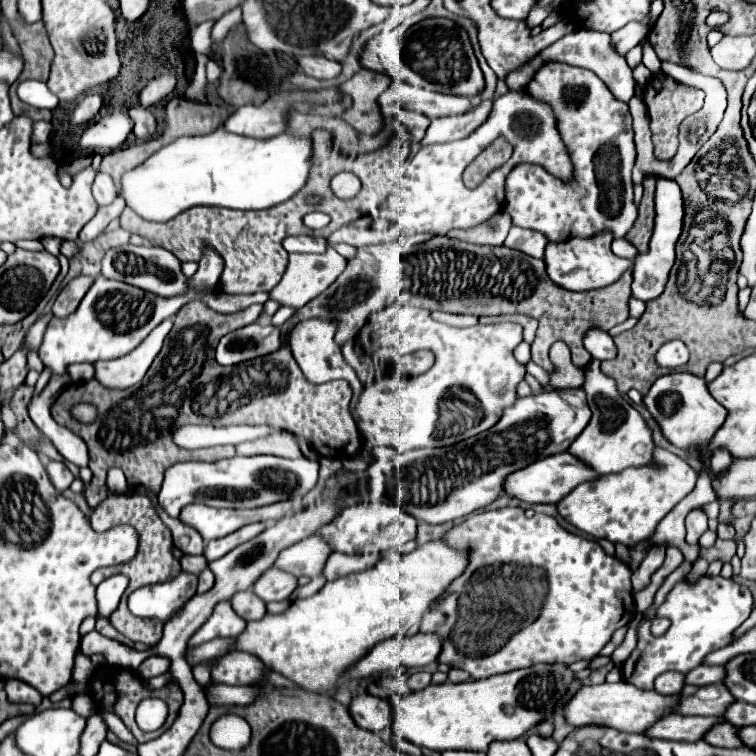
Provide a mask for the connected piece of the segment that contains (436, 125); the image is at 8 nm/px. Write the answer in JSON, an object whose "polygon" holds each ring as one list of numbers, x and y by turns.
{"polygon":[[483,100,481,106,469,110,467,114,431,120,427,134,419,144,429,146,429,144,437,144,437,142,453,142,459,138,467,138,471,132,475,132,475,128,479,128,485,122,485,118,491,112,492,104,491,100]]}

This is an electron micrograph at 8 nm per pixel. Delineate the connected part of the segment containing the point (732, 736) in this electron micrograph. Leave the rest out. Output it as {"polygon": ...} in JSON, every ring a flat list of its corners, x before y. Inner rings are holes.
{"polygon":[[723,722,723,724,715,726,713,730,709,730,705,740,713,746,719,746,719,748,743,748,745,744,737,738,737,732,739,732,739,728,735,728,729,722,727,724]]}

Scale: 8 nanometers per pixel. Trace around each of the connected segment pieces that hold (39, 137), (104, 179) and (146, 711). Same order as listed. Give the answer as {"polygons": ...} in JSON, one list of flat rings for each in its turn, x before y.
{"polygons":[[[37,122,33,128,31,142,47,142,49,134,51,134,51,124,49,122]],[[99,172,95,182,93,182,93,196,97,200,99,206,105,206,105,204,111,204,117,196,117,188,113,184,113,178,109,174,103,174]],[[145,698,137,707,135,720,141,730,151,732,164,724,167,715,166,702,158,698]]]}

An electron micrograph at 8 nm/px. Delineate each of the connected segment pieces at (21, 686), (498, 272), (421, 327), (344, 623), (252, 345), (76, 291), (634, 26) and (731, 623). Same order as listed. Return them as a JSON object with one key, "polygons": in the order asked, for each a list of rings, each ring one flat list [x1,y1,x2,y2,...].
{"polygons":[[[5,680,5,692,9,696,11,702,29,702,29,704,39,704,43,700,43,696,29,684,21,682,21,680]],[[435,236,429,240,429,256,433,258,433,286,429,290,433,310,443,308,443,312,473,316,527,314,537,318,539,328,537,338,531,344,531,358,549,374,553,372,553,364,549,362,549,348,553,342,563,340,571,348,573,364,583,368,591,360,591,354,583,348,585,332,593,324,609,330,629,318,627,300,631,298,631,270,607,288,569,292,549,280,543,260,505,246,475,246,463,240]],[[395,302,371,316,363,330,359,330,355,340,367,354,377,358,381,364,391,364,395,358,415,350,431,350,435,354,435,364,427,374,415,376,411,380,399,374,385,374,383,378,365,386,355,412,359,416,359,432,363,444,369,450,375,446,393,446,397,452,403,454,415,448,451,446,459,440,477,436,479,432,493,428,499,422,503,410,515,404,515,388,525,378,525,366,519,364,513,356,513,350,523,342,523,328,519,324,475,324,471,328,453,328,433,320,431,310,401,306]],[[443,538,431,540,409,554,399,554,393,550,389,556,385,554,381,560,377,560,371,568,327,582,317,594,305,600,295,600,283,614,265,614,263,620,247,622,245,632,237,636,235,648,255,654,269,668,275,668,305,690,325,692,339,682,343,668,349,668,375,644,393,636,405,636,413,624,421,622,425,610,429,610,429,606,445,592,447,584,459,578,467,568,469,556,471,548,455,550]],[[253,322,245,328,229,332,217,344,217,362,221,366,241,364,259,356,273,354,281,348,281,330,273,324]],[[77,276,73,278,57,296,55,304,53,304,53,314,57,318,65,318,69,314,73,314,81,302,81,298,85,296,85,292,89,290,93,278,89,276]],[[631,22,631,24,619,28,619,30,615,30,615,32,611,34,611,46,613,46,621,56,625,56,631,48,635,48,635,46,639,44,639,40,641,40,643,36,647,36,647,32,649,32,649,28,645,28,641,22]],[[703,576,695,586,677,582,673,590,667,594,665,602,657,608,659,618,671,620,669,630,663,636,655,638,651,634,649,620,645,620,639,626,637,648,623,664,625,682,631,682,643,690,651,690,653,680,667,670,677,670,683,674,691,672,693,668,703,664,707,654,731,644,733,630,739,628,749,618,751,610,753,610,753,598,749,588,733,580,725,580,721,576,717,578]]]}

